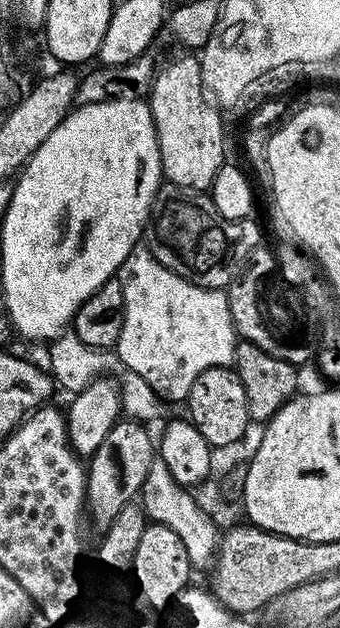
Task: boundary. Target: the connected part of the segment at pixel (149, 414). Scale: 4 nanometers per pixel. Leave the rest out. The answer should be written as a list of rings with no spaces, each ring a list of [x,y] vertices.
[[[66,335],[56,344],[51,346],[52,359],[50,371],[55,382],[66,389],[70,395],[80,393],[91,385],[92,382],[103,375],[113,377],[120,389],[121,412],[127,420],[139,423],[151,423],[157,415],[164,411],[165,404],[142,375],[133,371],[115,350],[97,350],[86,347],[81,341],[72,335]]]

